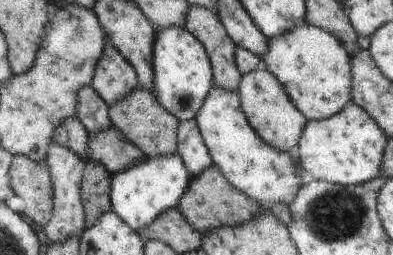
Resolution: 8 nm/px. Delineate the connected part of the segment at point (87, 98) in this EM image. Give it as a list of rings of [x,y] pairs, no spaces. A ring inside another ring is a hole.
[[[91,85],[79,90],[75,116],[89,135],[104,132],[108,126],[112,126],[107,104]]]

